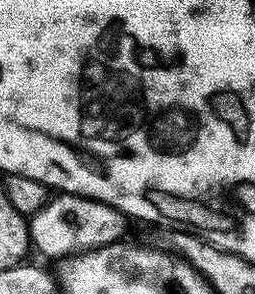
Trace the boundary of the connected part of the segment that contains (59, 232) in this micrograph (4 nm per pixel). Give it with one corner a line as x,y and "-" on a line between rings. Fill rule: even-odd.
58,193
29,216
30,241
33,250
47,255
50,259
61,260
85,251
96,251
99,247
109,247
119,242
118,238
126,231
127,216
106,203
86,199
83,195
-
62,255
62,256
61,256

